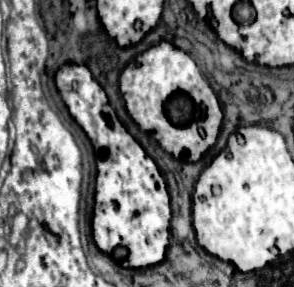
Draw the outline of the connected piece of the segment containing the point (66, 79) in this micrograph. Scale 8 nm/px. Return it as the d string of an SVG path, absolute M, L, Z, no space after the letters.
M64 64L56 72L58 92L70 116L88 134L96 156L96 206L92 216L92 236L96 246L124 268L148 268L164 260L170 242L170 194L168 186L140 142L124 128L108 102L102 86L82 64Z

